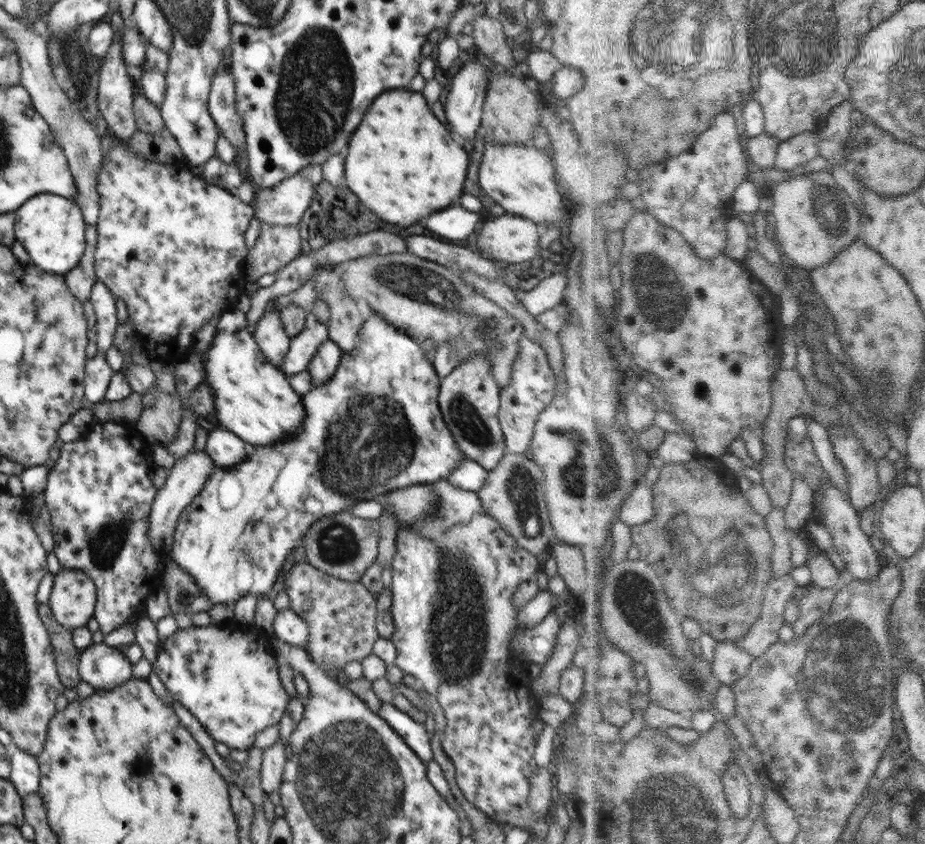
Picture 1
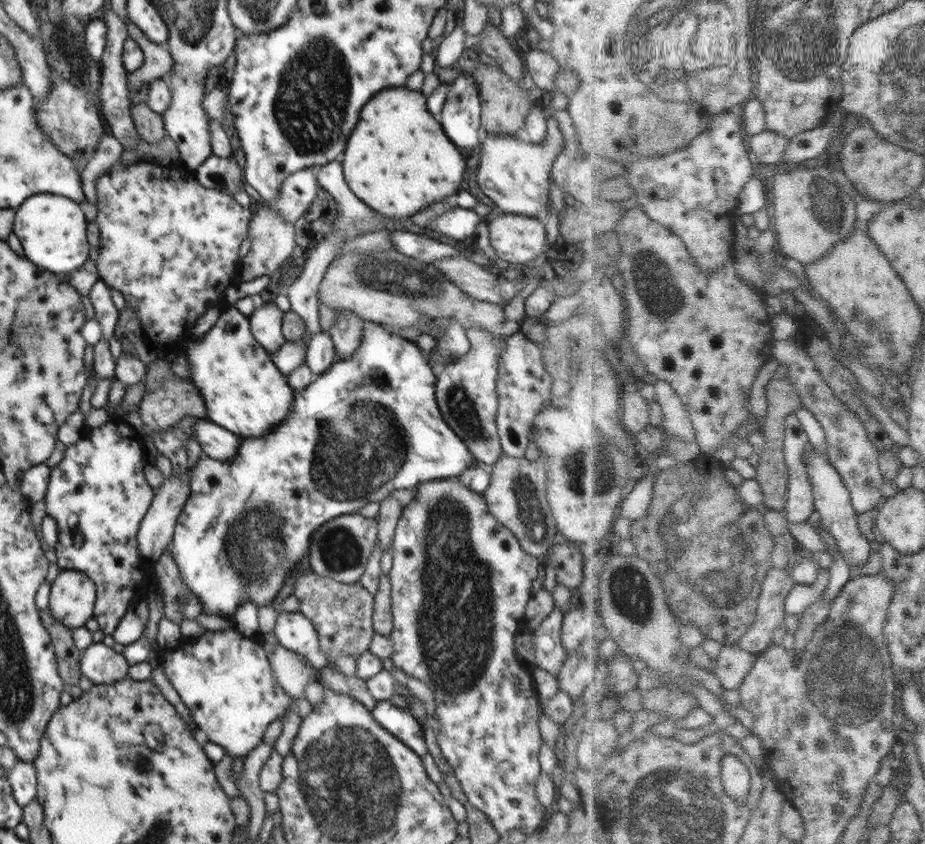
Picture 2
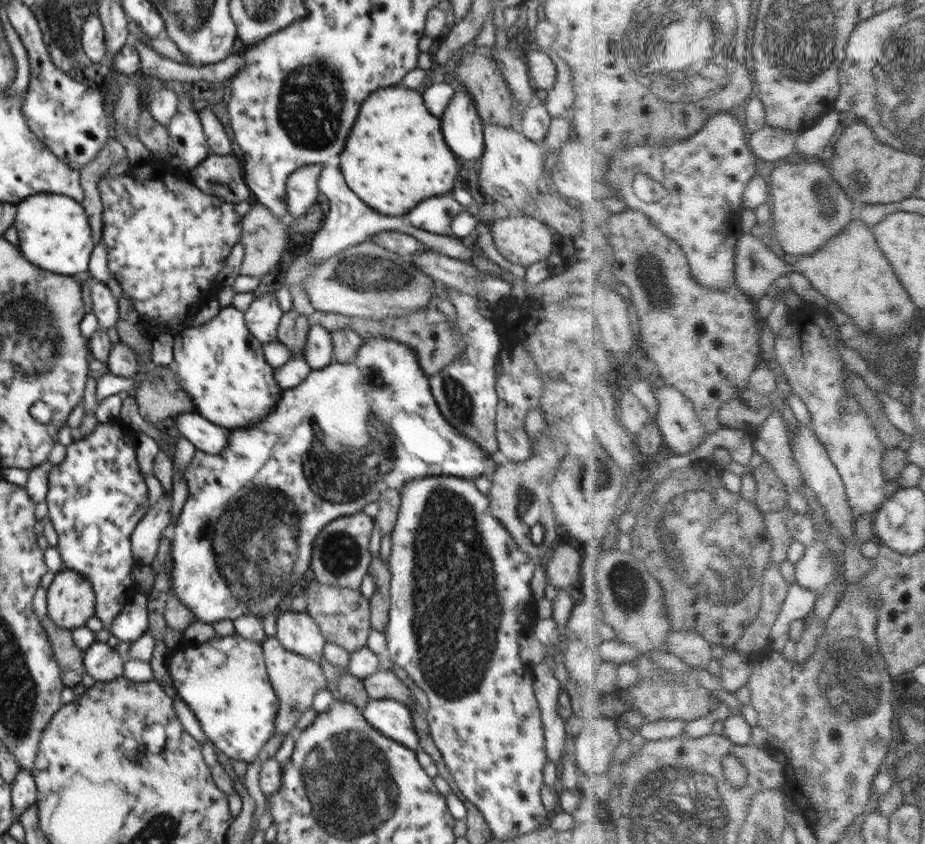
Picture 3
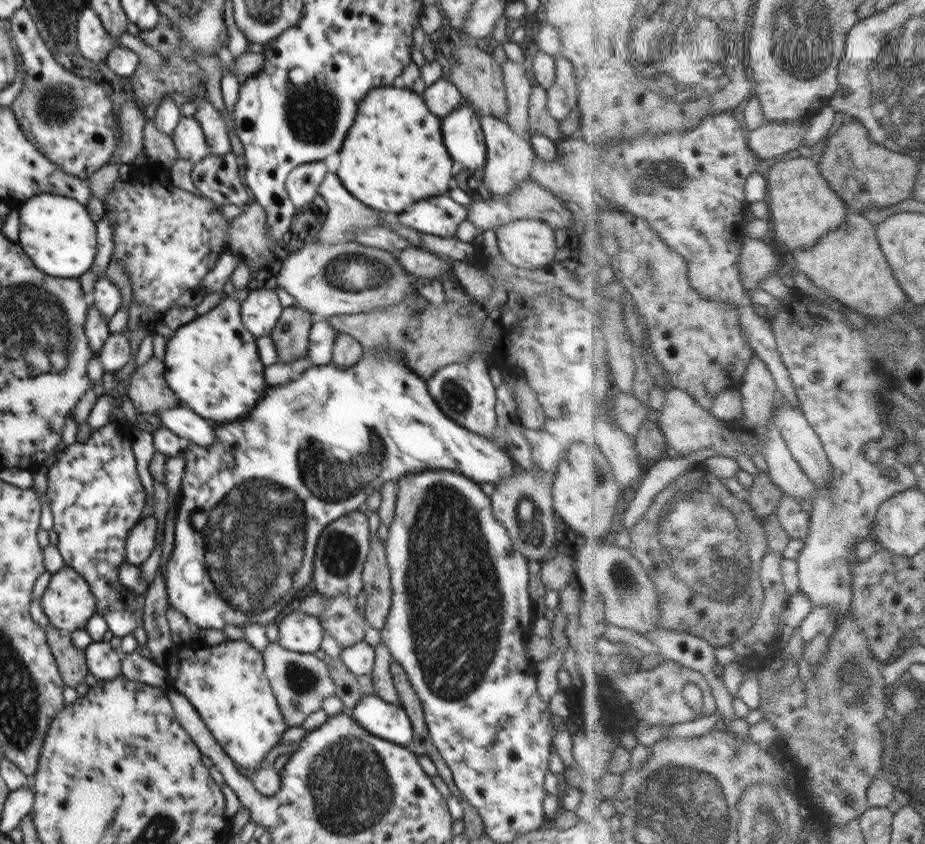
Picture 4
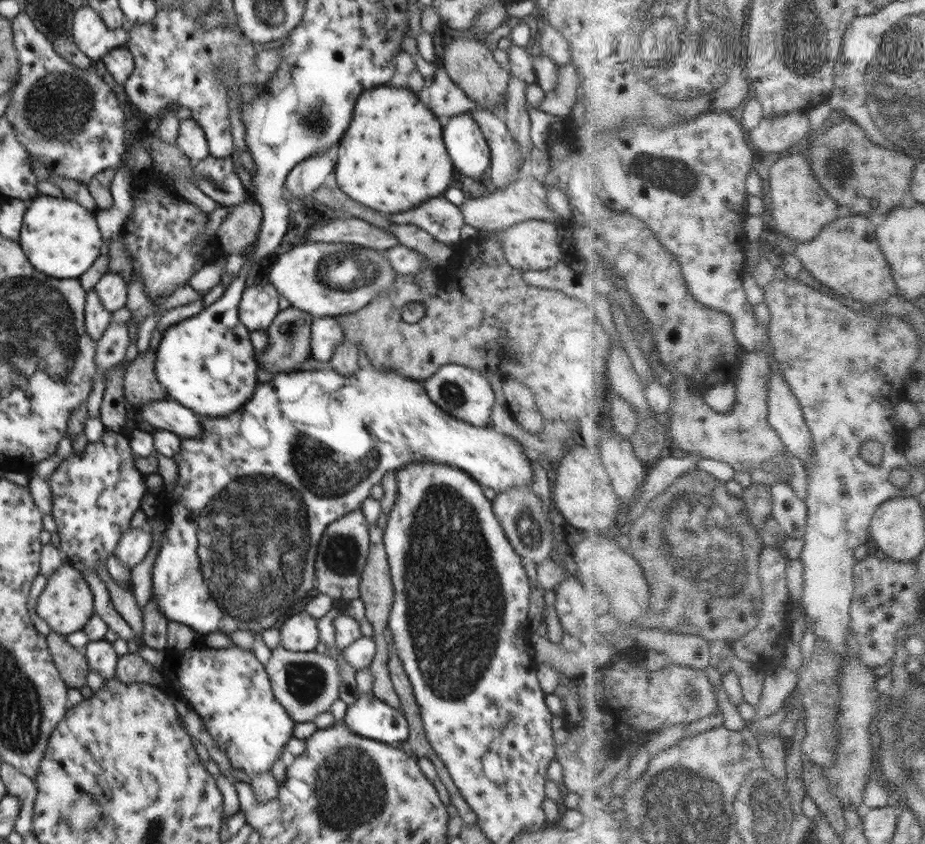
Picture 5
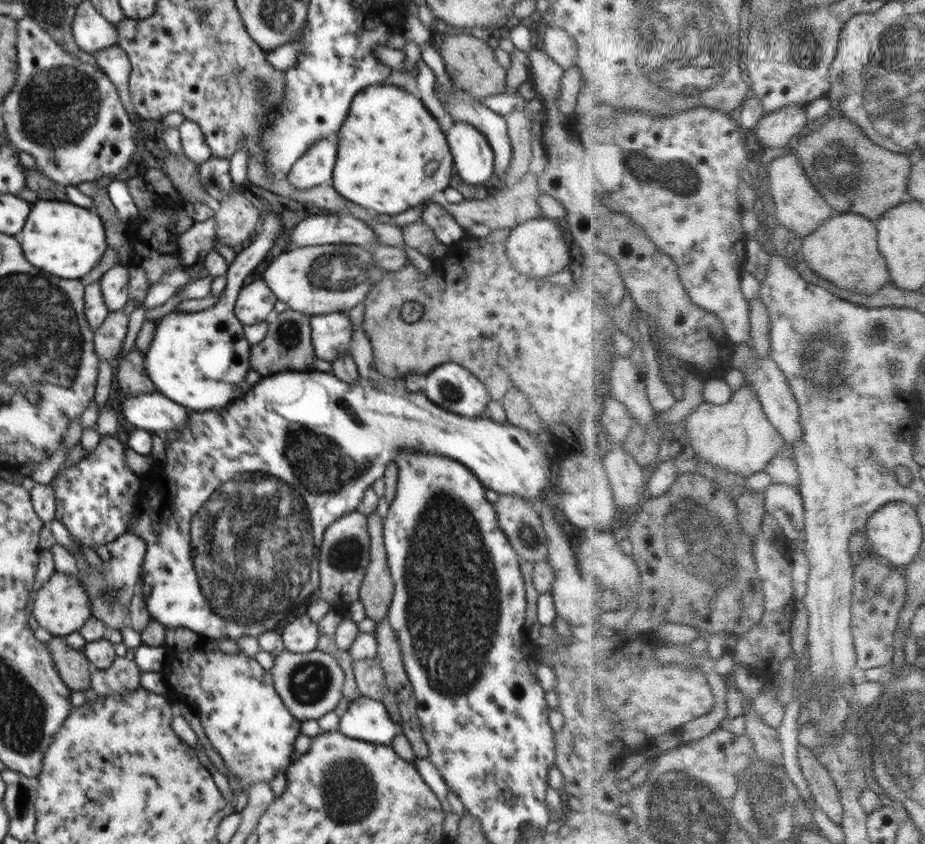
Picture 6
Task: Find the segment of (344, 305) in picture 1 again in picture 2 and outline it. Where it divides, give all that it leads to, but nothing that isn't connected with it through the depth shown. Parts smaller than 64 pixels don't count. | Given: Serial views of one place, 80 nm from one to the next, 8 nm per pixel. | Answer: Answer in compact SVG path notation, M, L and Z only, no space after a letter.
M335 311L336 320L328 331L339 360L350 358L358 350L362 338L362 319L352 311Z

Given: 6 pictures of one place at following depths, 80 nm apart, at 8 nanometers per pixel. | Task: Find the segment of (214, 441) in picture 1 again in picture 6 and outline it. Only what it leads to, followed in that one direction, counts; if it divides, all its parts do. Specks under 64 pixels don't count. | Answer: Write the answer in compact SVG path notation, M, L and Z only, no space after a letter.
M117 392L119 416L137 429L160 434L183 428L190 410L175 404L160 392L127 396Z

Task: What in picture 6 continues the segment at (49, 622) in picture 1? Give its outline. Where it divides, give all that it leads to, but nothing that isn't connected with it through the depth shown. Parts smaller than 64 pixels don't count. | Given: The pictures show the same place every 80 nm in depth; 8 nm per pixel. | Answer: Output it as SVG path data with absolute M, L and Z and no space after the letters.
M53 636L46 643L59 675L72 691L91 688L91 666L87 656L79 649L72 648L63 636Z

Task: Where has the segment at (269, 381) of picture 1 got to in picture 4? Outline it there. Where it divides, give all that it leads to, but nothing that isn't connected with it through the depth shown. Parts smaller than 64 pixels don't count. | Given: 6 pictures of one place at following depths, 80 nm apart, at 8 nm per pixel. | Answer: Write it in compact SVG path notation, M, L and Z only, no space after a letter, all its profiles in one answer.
M226 296L208 313L196 317L168 338L164 361L164 380L180 398L182 406L210 423L232 423L246 419L246 415L258 405L265 394L264 365L258 355L256 339L241 319L241 304L232 296Z

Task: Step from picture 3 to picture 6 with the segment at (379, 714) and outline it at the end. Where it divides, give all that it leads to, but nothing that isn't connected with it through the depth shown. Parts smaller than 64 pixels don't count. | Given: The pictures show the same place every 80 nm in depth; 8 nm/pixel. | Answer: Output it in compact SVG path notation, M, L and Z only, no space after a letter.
M360 696L339 717L339 731L356 740L389 745L402 733L382 701Z

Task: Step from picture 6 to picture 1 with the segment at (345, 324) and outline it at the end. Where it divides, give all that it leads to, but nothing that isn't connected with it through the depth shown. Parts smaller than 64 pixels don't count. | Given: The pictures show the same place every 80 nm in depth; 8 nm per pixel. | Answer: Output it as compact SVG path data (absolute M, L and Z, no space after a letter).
M329 339L322 342L318 351L310 360L310 365L308 365L307 369L314 387L324 385L324 383L330 381L330 377L334 376L338 365L340 365L342 356L343 352L334 341Z

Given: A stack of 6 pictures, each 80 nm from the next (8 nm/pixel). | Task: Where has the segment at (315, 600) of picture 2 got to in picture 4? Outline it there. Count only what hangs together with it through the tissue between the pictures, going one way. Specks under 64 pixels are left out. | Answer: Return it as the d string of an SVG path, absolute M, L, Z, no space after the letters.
M346 593L326 597L326 608L317 618L322 629L332 635L342 648L362 641L365 637L365 611L358 609L356 598Z

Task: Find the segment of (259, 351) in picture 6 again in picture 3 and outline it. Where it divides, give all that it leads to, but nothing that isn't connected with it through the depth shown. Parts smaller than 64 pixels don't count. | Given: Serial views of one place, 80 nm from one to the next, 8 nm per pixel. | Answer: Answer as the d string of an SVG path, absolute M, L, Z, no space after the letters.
M291 309L282 315L279 322L279 327L277 328L278 342L284 348L290 350L290 354L294 358L300 356L302 350L305 349L309 329L310 326L306 316Z

